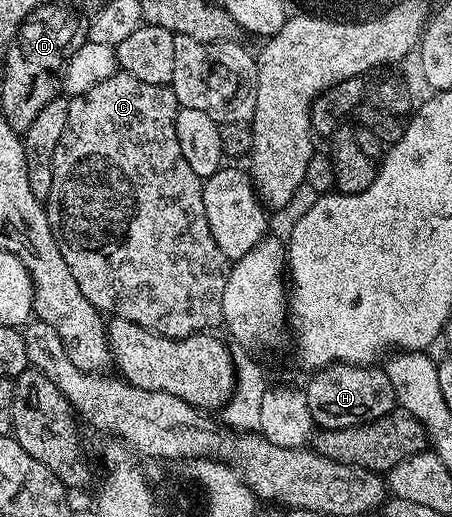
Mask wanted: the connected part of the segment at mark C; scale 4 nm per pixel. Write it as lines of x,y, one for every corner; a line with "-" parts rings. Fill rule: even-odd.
118,71
115,75
111,75
111,79
103,79
103,83
91,87
91,91
76,94
69,102
69,110
67,111
67,127
63,131
63,135
59,139
59,147
55,147
55,159
53,160
53,170
51,171
51,195
48,201
44,202
45,214
51,223
51,231
55,235
55,243
59,247
59,255
63,255
63,263
67,263
67,267
71,271
71,275
75,275
75,283
79,283
79,291
83,291
83,295
87,295
87,299
96,309
101,310
102,314
112,315
113,317
122,317
131,323
135,323
139,327
143,327
152,333
158,333
164,337
190,337
196,333
204,333
206,331
216,330
216,325
222,324
223,317
223,291
228,282
230,266
227,259
223,255
223,251
219,251
219,247
215,243
215,235
211,235
211,227
207,223
207,215
203,207
203,181
191,171
190,163
183,157
183,152
179,148
179,140
176,134
176,115
179,106
177,96
173,93
169,85
156,85
155,83
143,83
143,79
135,79
135,75
127,75

